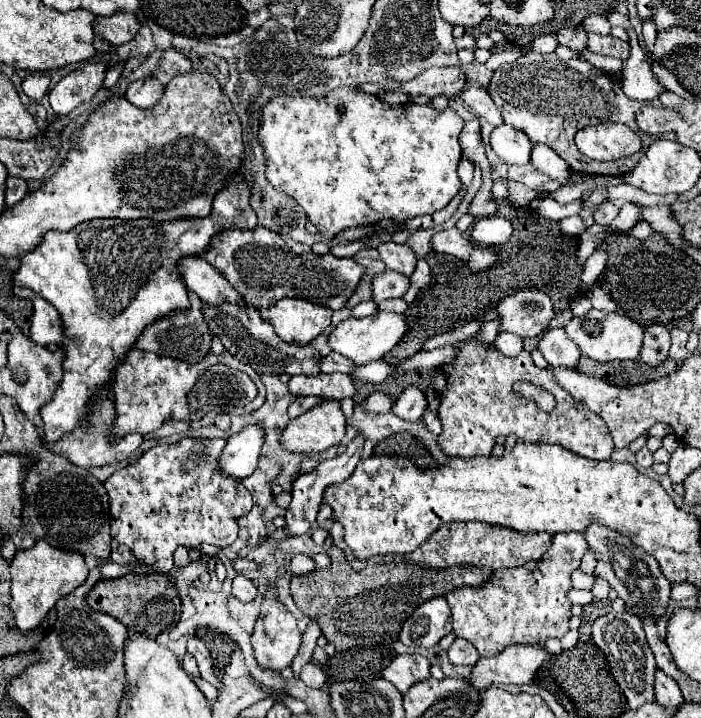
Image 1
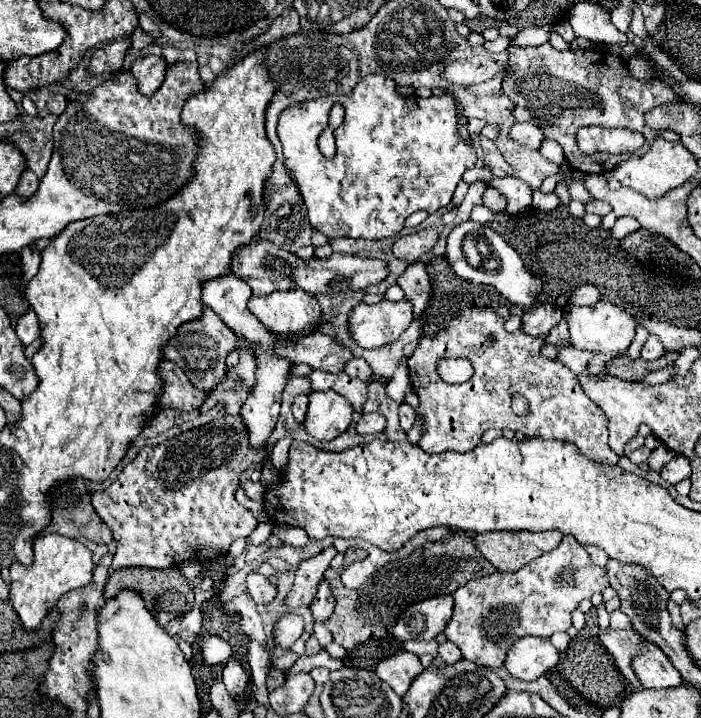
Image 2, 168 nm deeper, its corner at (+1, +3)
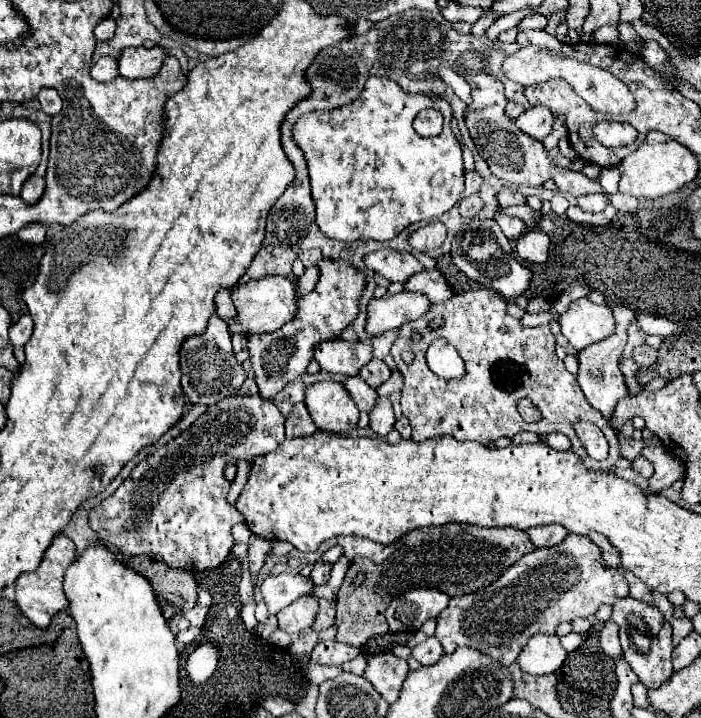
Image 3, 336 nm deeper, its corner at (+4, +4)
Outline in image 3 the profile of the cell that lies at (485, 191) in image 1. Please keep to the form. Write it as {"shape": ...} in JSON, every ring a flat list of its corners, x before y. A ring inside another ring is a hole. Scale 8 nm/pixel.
{"shape":[[503,188,499,194,497,194,497,200,499,200,499,206,501,208,507,208,507,206,513,206,513,204,525,204,527,198,523,194,519,194,517,190,513,188]]}

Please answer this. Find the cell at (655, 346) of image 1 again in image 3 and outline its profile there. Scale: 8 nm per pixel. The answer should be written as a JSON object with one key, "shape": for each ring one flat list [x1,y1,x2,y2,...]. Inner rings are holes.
{"shape":[[643,344,643,346,637,346,637,348,633,350,633,360,635,360,637,366,647,368,647,366,655,364,655,360,657,360,657,350,651,348,651,346,645,346,645,344]]}

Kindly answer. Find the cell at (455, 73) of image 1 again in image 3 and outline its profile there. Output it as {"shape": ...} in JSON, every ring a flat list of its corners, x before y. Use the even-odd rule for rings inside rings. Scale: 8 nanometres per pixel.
{"shape":[[529,44,529,46,519,48,513,56,509,56,503,62,503,72,507,74,507,78,519,82,521,86,531,86,531,84,545,82,551,78,563,78,595,112,601,112,601,114,629,114,635,110,635,98,631,96,629,88,625,88,625,84,619,78,615,78,607,70,569,58,563,52,551,52,535,44]]}

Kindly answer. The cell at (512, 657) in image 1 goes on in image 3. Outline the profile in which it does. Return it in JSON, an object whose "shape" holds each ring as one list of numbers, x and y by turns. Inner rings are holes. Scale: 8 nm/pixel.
{"shape":[[537,634,525,644,517,662,523,672,553,674,557,668,561,668,565,658,567,652,555,634]]}

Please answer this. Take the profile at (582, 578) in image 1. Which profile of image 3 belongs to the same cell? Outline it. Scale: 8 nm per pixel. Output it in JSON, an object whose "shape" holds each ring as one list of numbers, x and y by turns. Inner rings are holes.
{"shape":[[625,598,617,600,613,604,613,622,619,624,619,638,623,646,623,656,631,670,639,676,639,680,647,688,659,688,663,682,669,680,673,674,671,666,671,624,663,618,663,614,657,610,657,606,635,600,635,598]]}

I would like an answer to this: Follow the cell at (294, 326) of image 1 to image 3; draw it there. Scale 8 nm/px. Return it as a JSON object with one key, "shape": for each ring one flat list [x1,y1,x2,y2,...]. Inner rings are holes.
{"shape":[[263,276,259,280,249,280,247,284,239,284,231,292,233,306,237,310,235,322,229,322,229,332,239,336,249,334,265,334,281,328,285,322,289,322,295,316,295,286,285,276]]}

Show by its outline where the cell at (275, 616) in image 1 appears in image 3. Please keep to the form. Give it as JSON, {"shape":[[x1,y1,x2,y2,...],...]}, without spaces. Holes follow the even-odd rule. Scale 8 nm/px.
{"shape":[[301,596,299,600,295,600,277,614,279,628,285,630,287,634,299,634,313,626,317,610,319,602,315,596]]}

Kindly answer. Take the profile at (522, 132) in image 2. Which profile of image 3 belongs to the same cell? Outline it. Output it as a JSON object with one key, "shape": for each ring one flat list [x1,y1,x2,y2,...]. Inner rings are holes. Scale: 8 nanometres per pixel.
{"shape":[[529,106,519,118,517,118,517,126,537,138,537,140,543,140,549,132,551,132,551,124,555,120,555,114,547,108,547,106]]}

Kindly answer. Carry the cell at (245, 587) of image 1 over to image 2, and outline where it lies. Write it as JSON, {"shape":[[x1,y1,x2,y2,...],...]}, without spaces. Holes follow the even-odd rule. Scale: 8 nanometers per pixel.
{"shape":[[250,573,246,577,246,585,248,585,248,595,256,601,256,603,268,603,276,597,276,587,268,583,268,579,260,573]]}

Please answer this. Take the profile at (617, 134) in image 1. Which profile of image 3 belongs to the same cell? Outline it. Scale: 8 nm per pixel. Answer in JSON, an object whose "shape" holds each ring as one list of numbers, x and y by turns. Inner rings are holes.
{"shape":[[599,122,595,128,595,136,605,146,625,146,637,138,637,130,621,122]]}

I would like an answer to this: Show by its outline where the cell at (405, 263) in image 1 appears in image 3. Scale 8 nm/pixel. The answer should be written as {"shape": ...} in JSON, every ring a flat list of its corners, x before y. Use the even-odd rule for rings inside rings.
{"shape":[[429,222,427,226,421,226,409,236,409,244,413,246,413,252,427,252,439,248,445,236,447,236,447,228,441,222]]}

